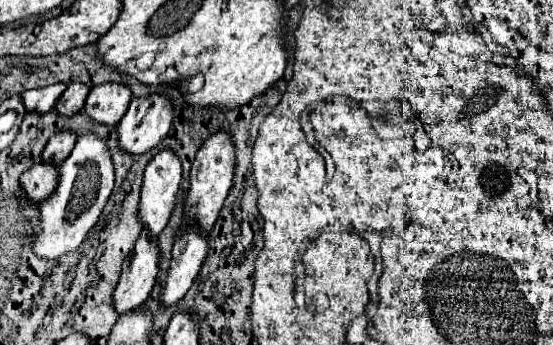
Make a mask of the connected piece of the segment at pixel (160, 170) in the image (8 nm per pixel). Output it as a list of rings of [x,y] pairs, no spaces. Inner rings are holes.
[[[170,148],[158,152],[150,160],[150,164],[146,166],[144,182],[142,182],[142,194],[140,194],[140,202],[138,202],[138,220],[140,220],[142,228],[148,230],[150,240],[156,238],[162,232],[162,228],[166,226],[166,222],[168,222],[170,212],[174,208],[174,202],[176,202],[180,180],[182,180],[182,164],[180,164],[178,156]]]

